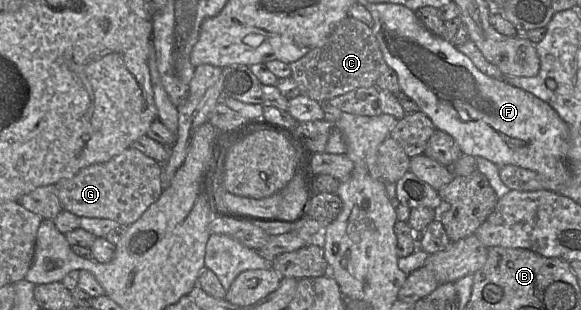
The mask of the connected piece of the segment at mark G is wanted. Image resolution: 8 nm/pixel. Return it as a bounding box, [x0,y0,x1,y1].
[55,146,162,226]

